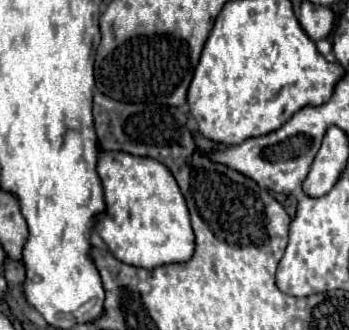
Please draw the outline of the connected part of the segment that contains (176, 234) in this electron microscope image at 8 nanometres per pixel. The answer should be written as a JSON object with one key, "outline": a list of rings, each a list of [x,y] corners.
{"outline":[[[101,152],[97,172],[103,182],[107,210],[97,216],[95,230],[115,258],[145,270],[191,260],[195,252],[195,234],[189,210],[167,166],[153,158]]]}

